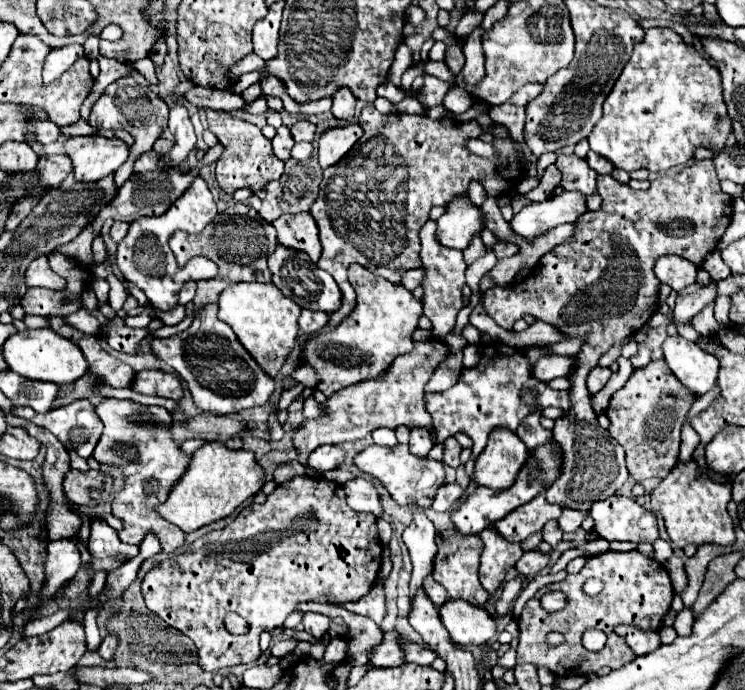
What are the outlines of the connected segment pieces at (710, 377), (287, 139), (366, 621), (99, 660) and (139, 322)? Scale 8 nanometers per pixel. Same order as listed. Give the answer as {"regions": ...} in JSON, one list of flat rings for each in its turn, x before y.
{"regions":[[[668,336,664,346,664,360,672,374,698,398,710,392,718,382,718,360,702,352,694,342,684,340,682,336]],[[280,126,276,130,276,136,272,140,272,146,274,146,274,154,280,158,280,160,288,160,290,158,290,150,294,146,294,138,290,134,290,130,286,126]],[[308,601,298,604,296,611,302,614,312,611,330,618,338,616,344,618,344,622,350,628,348,636,346,636,346,642,348,642,348,658,346,660,350,662,350,666,366,664,368,662,368,650,382,642,382,632,378,630,374,620,360,616,360,614,352,614,345,608]],[[98,651,86,652,80,659,77,666,101,666,101,667,112,667,116,666,114,658,112,660,104,660]],[[150,302,148,305,143,309,142,313,137,316,127,316,125,317,125,322,131,328,145,328,151,322,151,318,149,316,151,312,152,305]]]}

